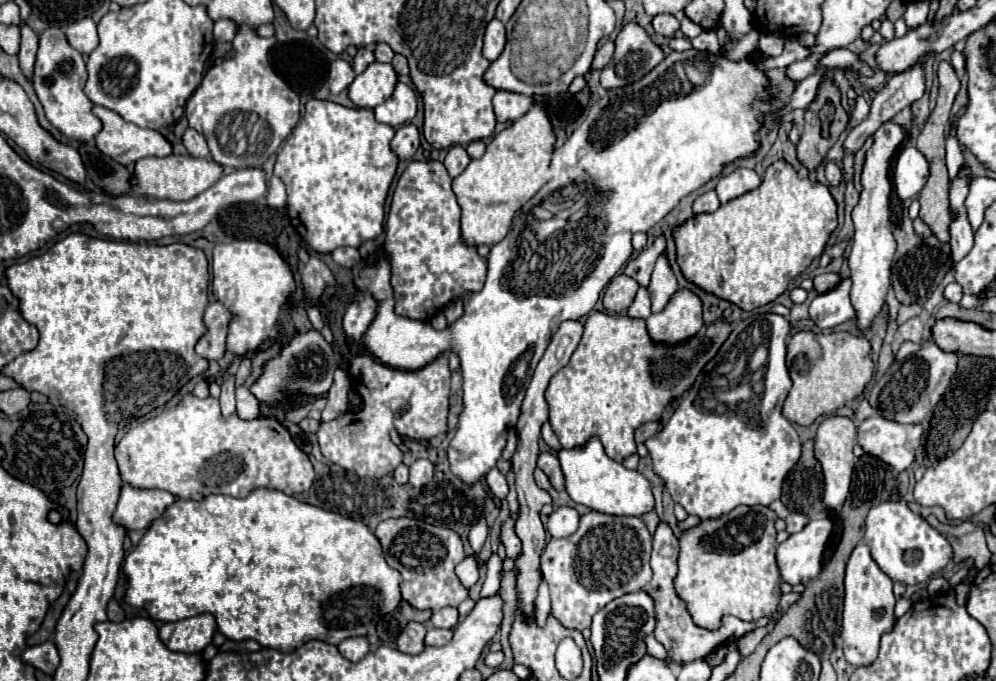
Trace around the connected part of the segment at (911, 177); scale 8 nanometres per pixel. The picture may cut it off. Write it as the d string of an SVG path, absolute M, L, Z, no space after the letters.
M907 142L899 150L893 166L893 186L897 196L901 200L919 196L927 178L929 178L929 164L925 156L913 144Z

